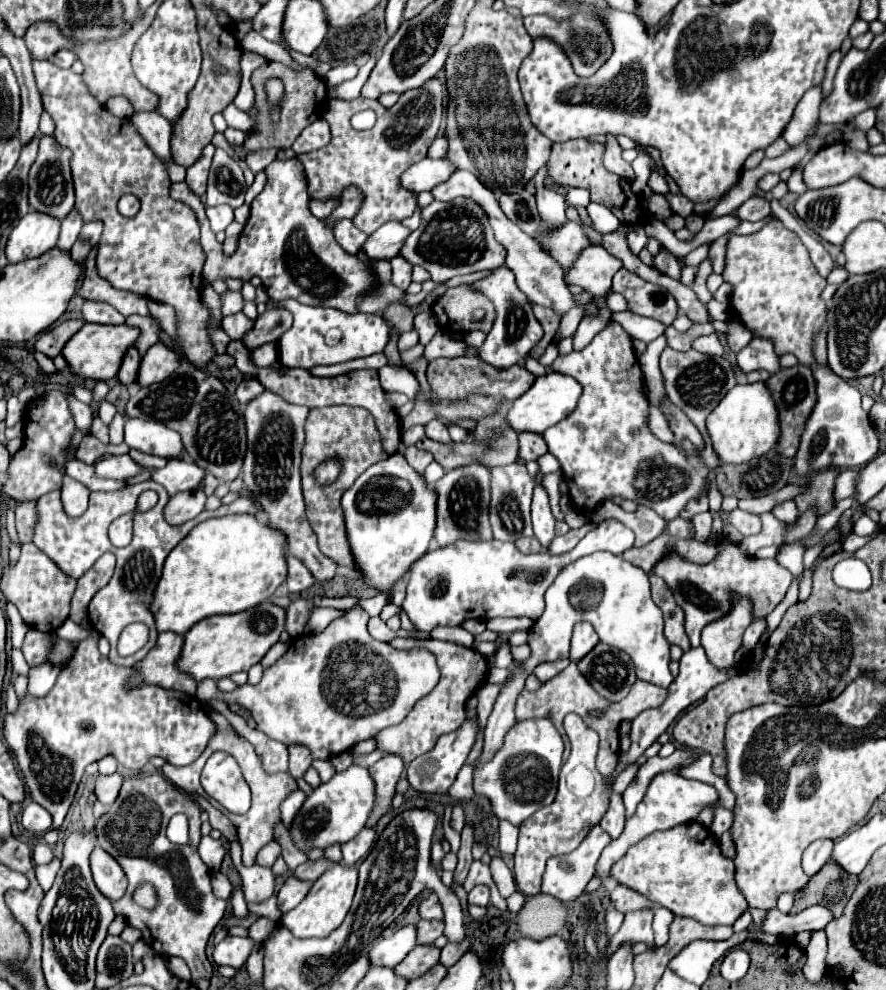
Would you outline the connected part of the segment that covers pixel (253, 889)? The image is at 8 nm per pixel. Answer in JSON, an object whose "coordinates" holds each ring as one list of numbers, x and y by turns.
{"coordinates":[[231,844,231,858,241,874,243,892,247,902,263,902,273,894,273,872,265,866,243,866,239,844]]}

